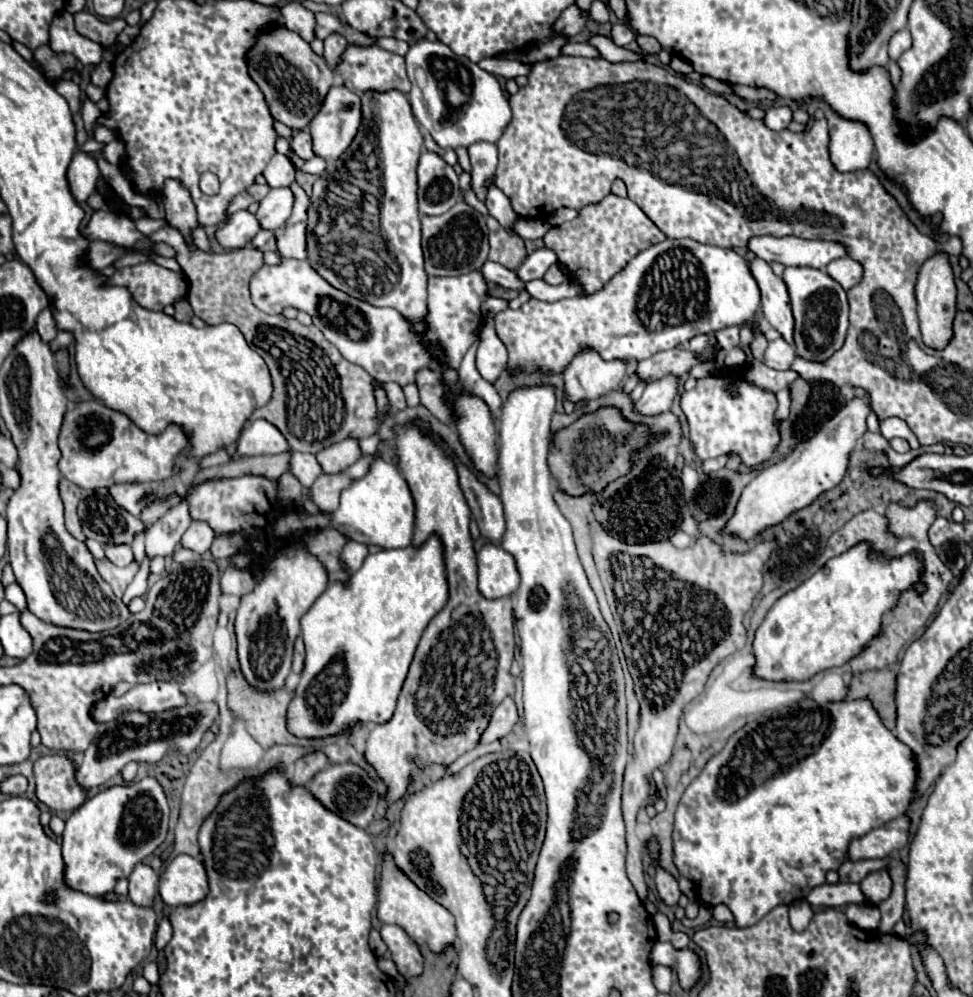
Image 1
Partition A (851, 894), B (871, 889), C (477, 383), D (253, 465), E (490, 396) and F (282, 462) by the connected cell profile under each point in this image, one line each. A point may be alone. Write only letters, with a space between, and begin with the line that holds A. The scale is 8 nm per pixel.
A
B
C E
D F

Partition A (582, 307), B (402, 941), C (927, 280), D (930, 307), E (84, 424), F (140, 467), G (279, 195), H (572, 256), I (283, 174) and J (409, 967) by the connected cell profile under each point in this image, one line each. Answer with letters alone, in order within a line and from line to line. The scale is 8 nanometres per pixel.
A
B J
C D
E F
G
H
I

